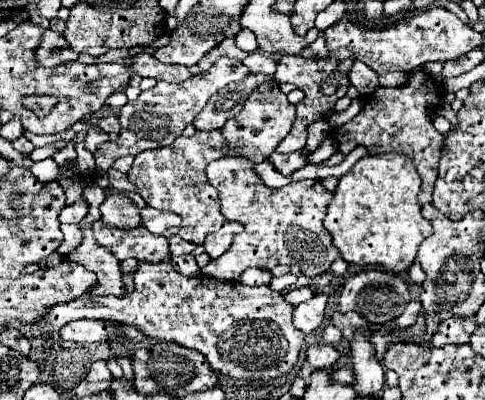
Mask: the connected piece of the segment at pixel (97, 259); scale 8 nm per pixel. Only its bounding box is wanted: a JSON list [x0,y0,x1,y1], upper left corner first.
[66,185,126,295]

